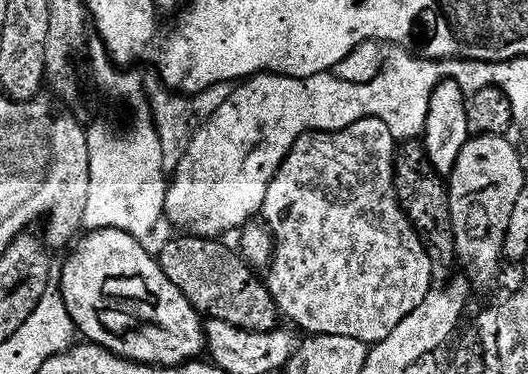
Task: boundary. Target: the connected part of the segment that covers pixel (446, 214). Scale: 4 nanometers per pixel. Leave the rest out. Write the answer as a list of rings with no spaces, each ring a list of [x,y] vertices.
[[[419,140],[403,142],[397,150],[395,163],[395,189],[400,207],[408,214],[417,233],[420,235],[432,262],[432,281],[444,285],[452,279],[458,266],[454,225],[450,217],[450,201],[447,184],[438,174]]]

